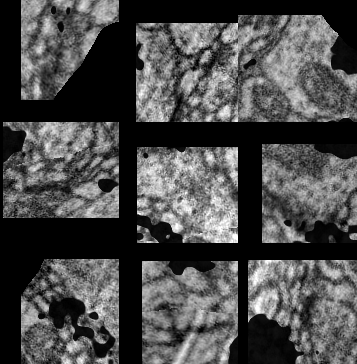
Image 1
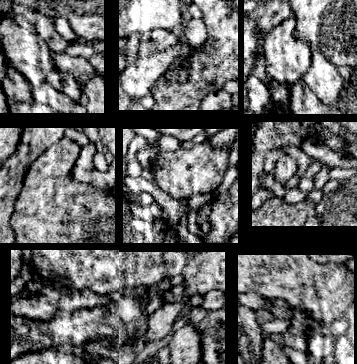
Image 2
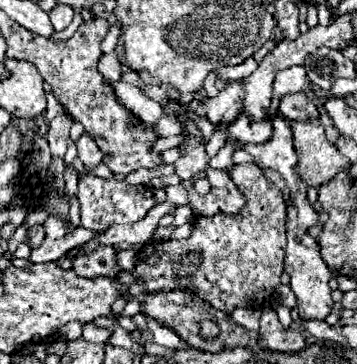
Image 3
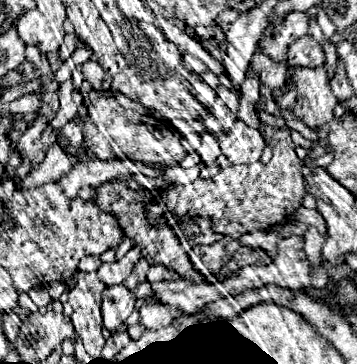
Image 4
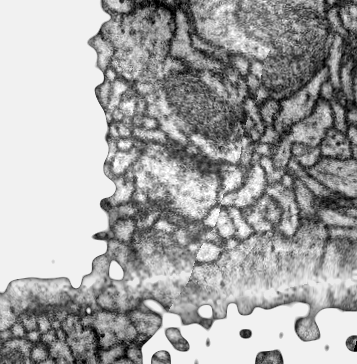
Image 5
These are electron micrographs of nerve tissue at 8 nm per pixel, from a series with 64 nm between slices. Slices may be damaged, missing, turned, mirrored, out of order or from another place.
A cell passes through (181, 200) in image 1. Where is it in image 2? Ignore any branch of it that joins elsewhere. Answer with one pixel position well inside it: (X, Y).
(67, 235)

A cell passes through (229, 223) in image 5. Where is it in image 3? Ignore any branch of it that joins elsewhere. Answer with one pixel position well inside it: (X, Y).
(175, 194)

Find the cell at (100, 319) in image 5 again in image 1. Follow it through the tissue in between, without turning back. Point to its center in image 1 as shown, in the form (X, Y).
(267, 301)

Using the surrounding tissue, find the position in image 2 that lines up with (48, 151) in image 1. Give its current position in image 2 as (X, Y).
(185, 190)

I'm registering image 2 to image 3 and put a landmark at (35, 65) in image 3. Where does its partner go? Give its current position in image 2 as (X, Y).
(267, 30)

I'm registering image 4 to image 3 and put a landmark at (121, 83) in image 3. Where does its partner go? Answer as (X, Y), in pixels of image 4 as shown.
(132, 14)

